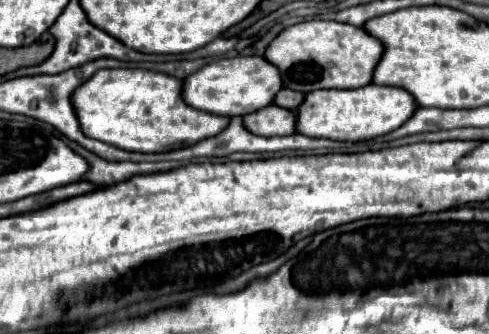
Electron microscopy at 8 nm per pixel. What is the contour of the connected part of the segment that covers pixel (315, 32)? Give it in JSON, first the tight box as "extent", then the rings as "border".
{"extent":[264,20,384,94],"border":[[[310,20],[280,32],[266,48],[264,58],[280,68],[286,80],[286,88],[308,94],[318,88],[368,86],[372,82],[374,68],[382,58],[382,52],[384,44],[364,28],[332,20]]]}

